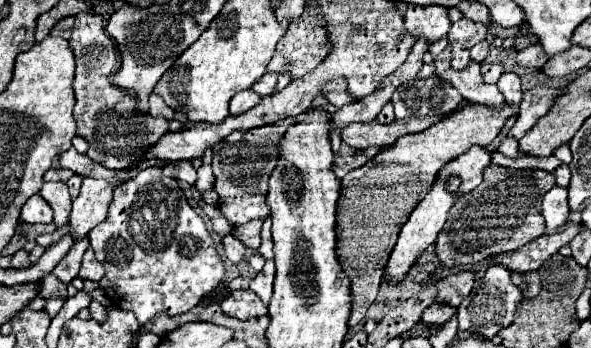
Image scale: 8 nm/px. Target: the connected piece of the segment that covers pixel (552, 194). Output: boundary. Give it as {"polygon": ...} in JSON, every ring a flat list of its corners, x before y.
{"polygon":[[554,186,542,200,542,216,546,220,548,230,556,230,568,222,570,206,568,206,568,190]]}

